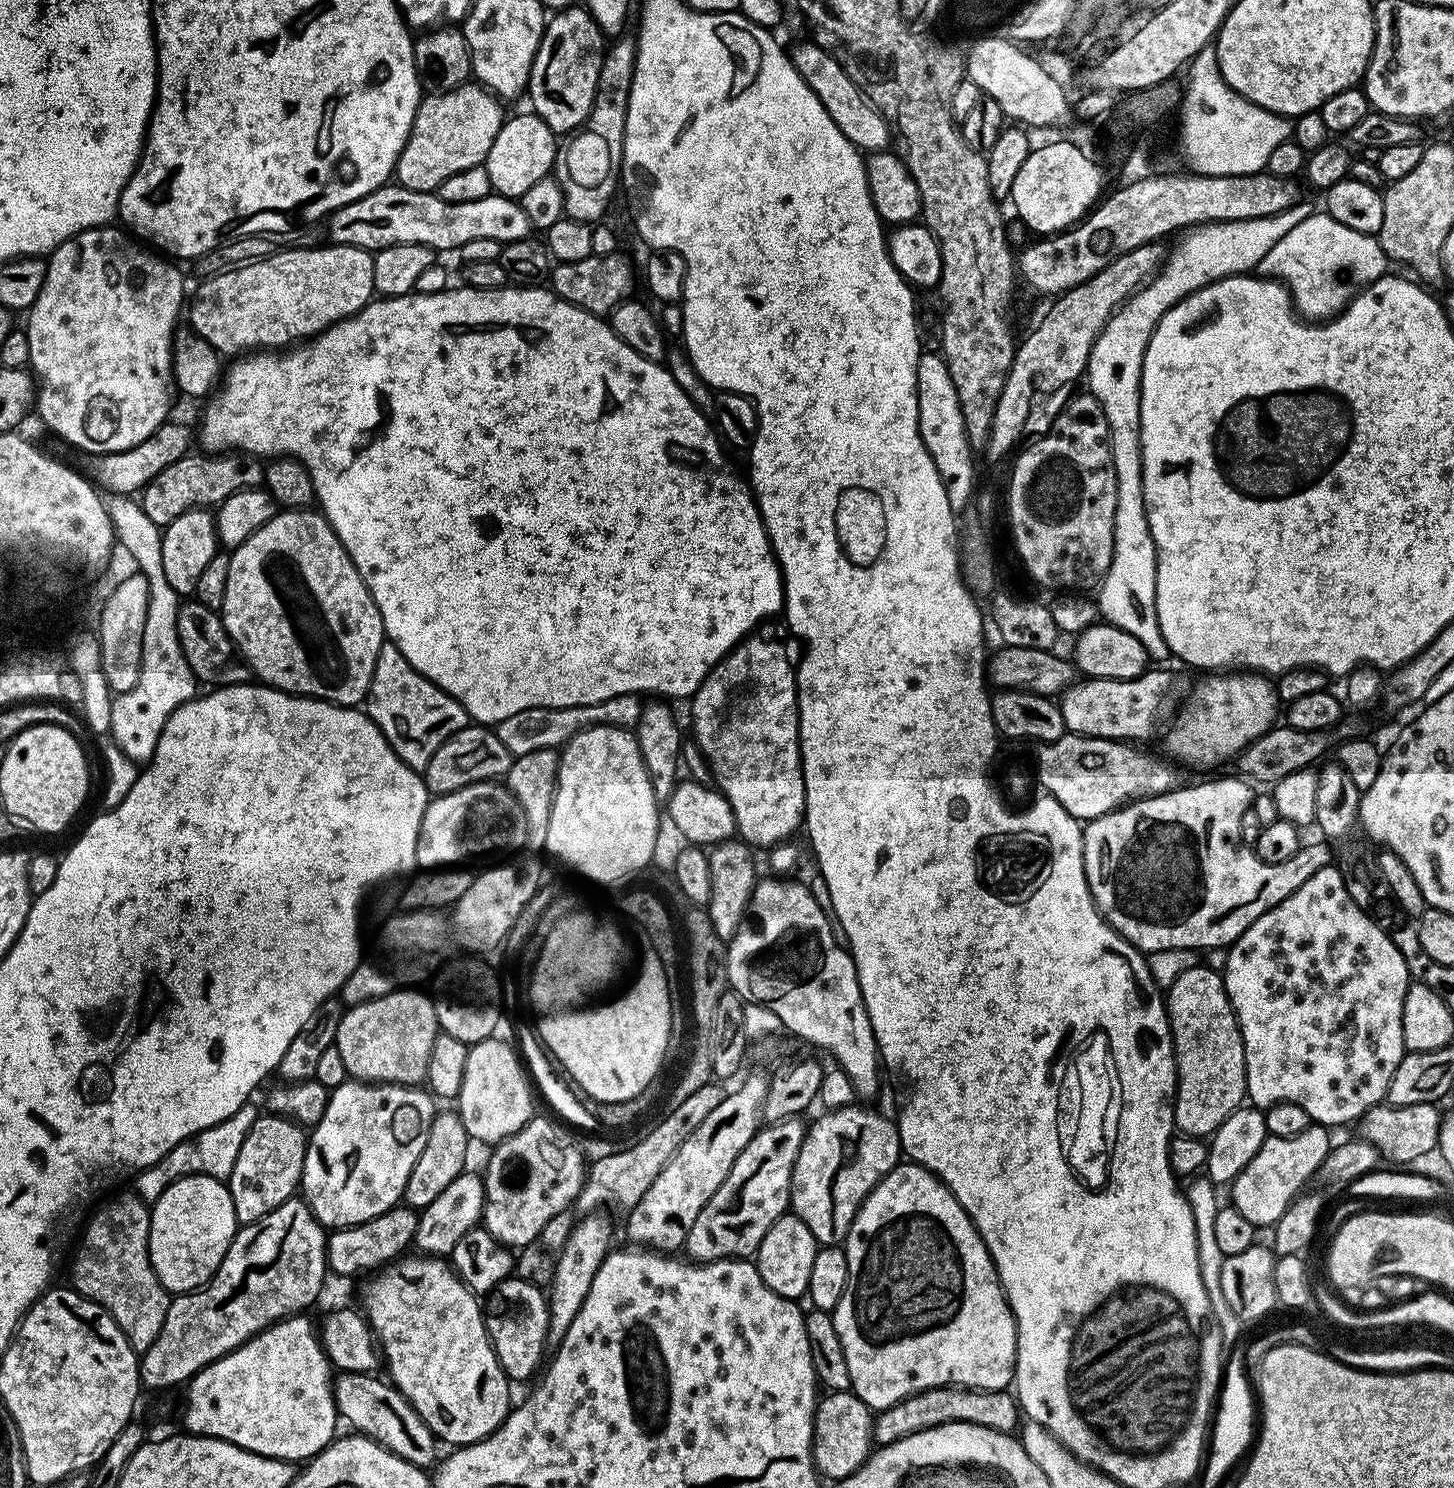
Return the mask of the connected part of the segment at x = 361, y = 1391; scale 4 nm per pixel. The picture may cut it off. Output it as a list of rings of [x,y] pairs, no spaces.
[[[340,1372],[335,1377],[332,1393],[336,1399],[336,1410],[341,1421],[349,1424],[349,1429],[359,1435],[369,1436],[386,1450],[398,1454],[406,1462],[425,1470],[437,1463],[436,1435],[426,1426],[423,1418],[410,1406],[410,1402],[400,1393],[395,1384],[379,1375],[366,1372]]]

